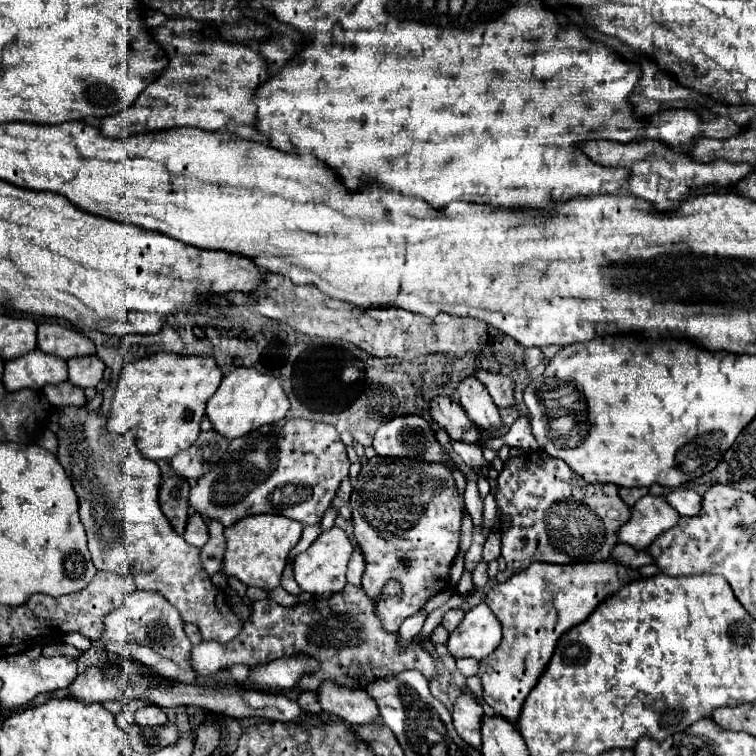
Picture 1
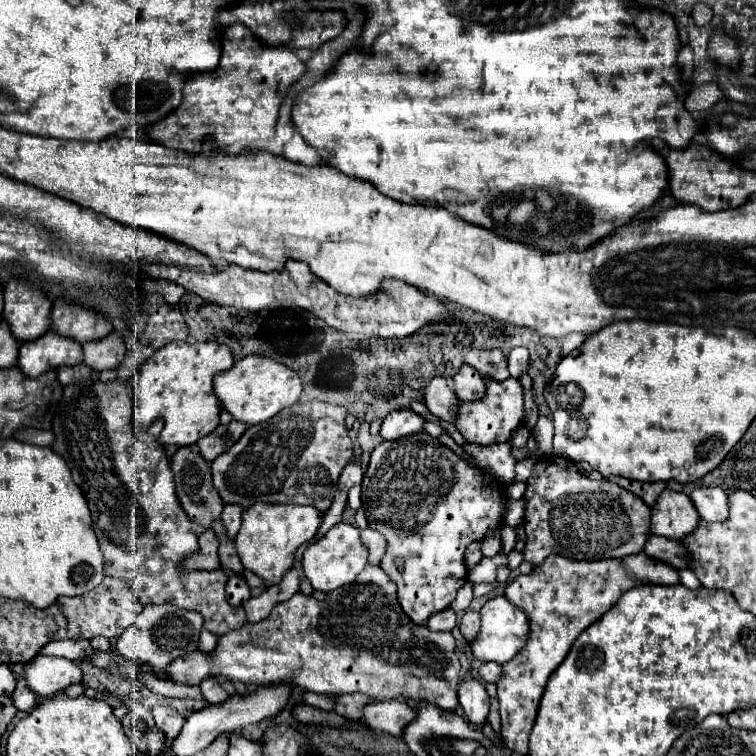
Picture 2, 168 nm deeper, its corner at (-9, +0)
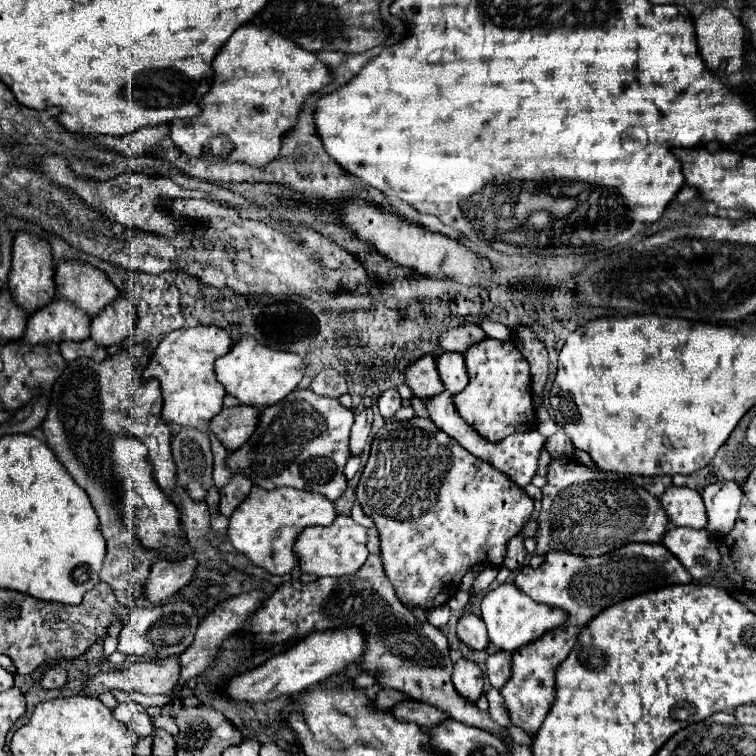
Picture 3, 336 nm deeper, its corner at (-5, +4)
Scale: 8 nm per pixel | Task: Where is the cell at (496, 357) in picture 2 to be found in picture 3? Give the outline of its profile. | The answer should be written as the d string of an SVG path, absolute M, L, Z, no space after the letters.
M466 324L462 328L454 328L452 332L448 332L448 336L442 336L440 346L448 352L460 352L466 354L466 350L474 344L480 344L482 340L486 340L486 332L482 330L480 324Z

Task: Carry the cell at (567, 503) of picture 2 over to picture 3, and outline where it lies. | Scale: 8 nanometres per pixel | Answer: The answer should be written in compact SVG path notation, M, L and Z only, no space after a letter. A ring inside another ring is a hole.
M568 456L550 462L546 484L540 490L542 510L534 536L538 556L544 556L552 548L578 556L602 556L630 542L660 542L660 536L664 536L668 528L664 508L660 508L660 502L644 488L620 474L596 472L572 462ZM652 510L658 510L658 514Z

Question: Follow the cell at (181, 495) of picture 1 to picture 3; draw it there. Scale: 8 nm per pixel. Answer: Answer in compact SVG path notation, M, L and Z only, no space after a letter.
M180 428L172 438L172 456L176 462L178 484L192 500L204 502L208 490L214 486L208 434L194 428Z

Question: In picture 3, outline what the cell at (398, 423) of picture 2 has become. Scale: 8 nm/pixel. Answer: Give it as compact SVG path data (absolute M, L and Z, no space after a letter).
M386 390L378 398L378 412L384 420L392 420L400 408L402 408L402 398L400 398L398 390Z

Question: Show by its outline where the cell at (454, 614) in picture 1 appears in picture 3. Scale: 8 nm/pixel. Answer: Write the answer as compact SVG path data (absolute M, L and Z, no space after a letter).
M472 610L462 612L462 616L458 620L458 626L456 626L456 634L472 650L484 650L488 646L488 636L486 636L484 622Z

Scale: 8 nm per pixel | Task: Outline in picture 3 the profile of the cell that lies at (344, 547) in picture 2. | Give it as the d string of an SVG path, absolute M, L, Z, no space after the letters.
M336 516L330 526L308 526L304 528L296 542L294 552L298 558L298 566L306 574L314 574L318 578L322 576L348 576L356 572L364 560L368 558L366 550L366 528L358 526L350 516Z

